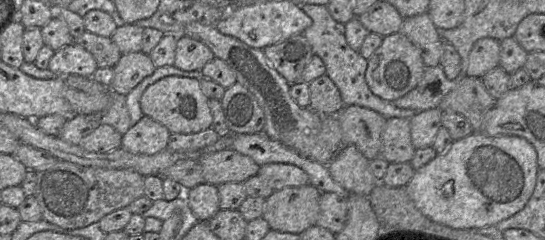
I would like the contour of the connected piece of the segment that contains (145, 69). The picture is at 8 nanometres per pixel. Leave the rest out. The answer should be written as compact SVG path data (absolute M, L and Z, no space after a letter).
M142 51L122 54L113 68L114 78L110 85L111 90L126 96L156 68L149 55Z

